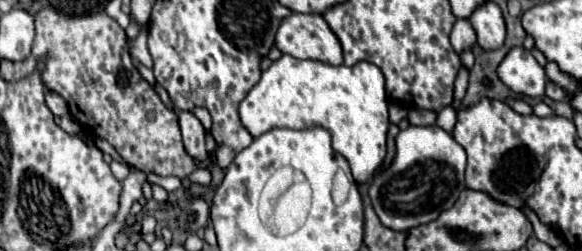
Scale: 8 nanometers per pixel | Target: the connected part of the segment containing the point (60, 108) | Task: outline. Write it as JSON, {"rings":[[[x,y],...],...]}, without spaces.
{"rings":[[[47,90],[45,92],[45,104],[47,104],[47,108],[55,114],[55,116],[65,116],[69,110],[67,110],[67,102],[59,96],[59,94],[55,94],[55,92],[51,92],[51,90]]]}

